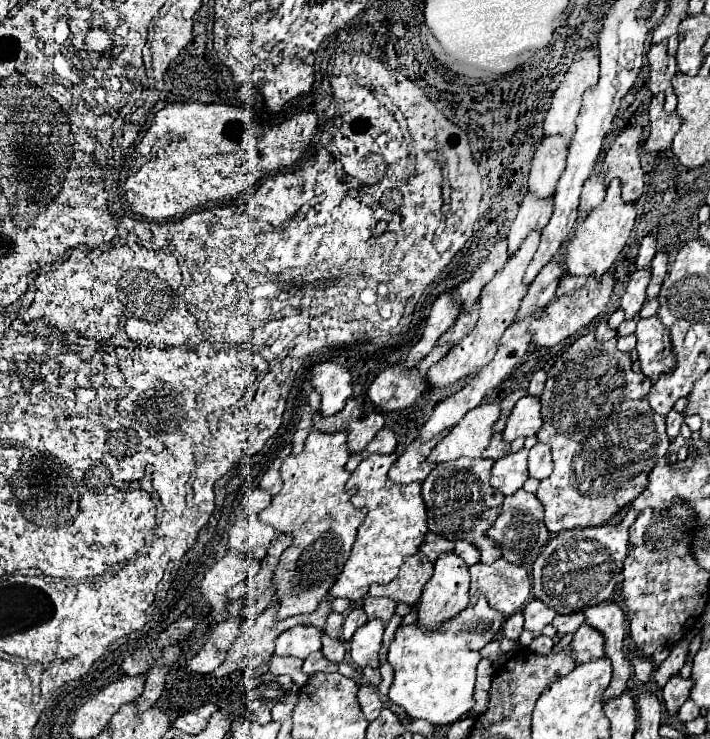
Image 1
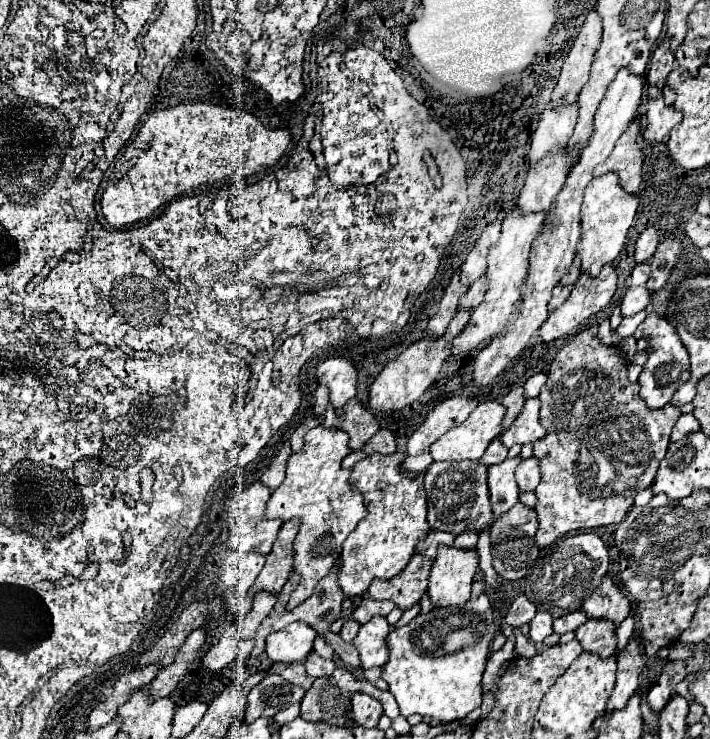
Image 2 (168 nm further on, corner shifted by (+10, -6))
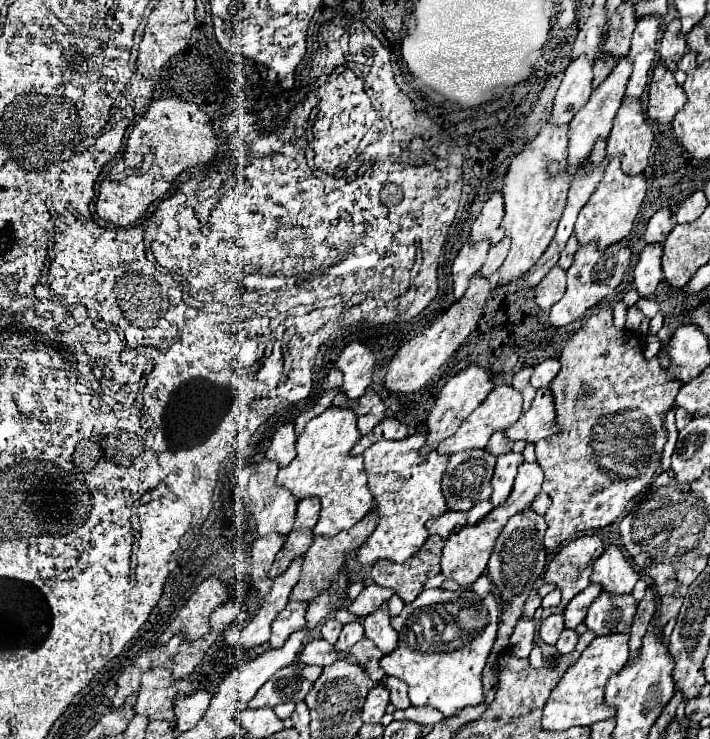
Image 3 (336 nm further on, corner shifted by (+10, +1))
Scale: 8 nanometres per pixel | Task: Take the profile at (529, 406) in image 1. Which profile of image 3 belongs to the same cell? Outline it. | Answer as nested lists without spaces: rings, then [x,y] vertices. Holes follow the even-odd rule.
[[[540,388],[530,410],[520,416],[516,424],[512,424],[504,434],[510,440],[524,440],[524,442],[538,442],[552,434],[560,432],[556,424],[556,408],[554,396],[550,388]]]

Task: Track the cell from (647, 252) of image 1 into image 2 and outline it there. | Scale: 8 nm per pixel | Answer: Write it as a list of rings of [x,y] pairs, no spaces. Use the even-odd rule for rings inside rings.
[[[648,227],[648,229],[638,237],[638,241],[636,241],[636,249],[634,249],[636,263],[648,261],[648,259],[654,255],[656,247],[658,247],[658,233],[656,233],[656,229]]]

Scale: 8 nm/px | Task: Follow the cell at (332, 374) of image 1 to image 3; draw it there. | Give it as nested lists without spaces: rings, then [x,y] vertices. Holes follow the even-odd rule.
[[[352,341],[340,354],[336,366],[344,372],[344,392],[350,400],[360,398],[372,384],[376,356],[363,342]]]

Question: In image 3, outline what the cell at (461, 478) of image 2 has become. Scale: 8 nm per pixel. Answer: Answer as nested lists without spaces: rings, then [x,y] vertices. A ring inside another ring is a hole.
[[[466,450],[452,454],[442,480],[448,508],[468,512],[474,504],[490,498],[494,464],[496,456],[486,450]]]

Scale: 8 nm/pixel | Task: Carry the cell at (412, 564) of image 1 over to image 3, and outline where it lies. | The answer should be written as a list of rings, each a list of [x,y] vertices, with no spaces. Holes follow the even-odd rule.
[[[432,534],[424,542],[424,546],[404,564],[396,564],[390,560],[378,560],[372,566],[372,580],[378,586],[392,588],[408,604],[422,592],[424,582],[428,578],[440,574],[442,548],[444,548],[444,540]]]

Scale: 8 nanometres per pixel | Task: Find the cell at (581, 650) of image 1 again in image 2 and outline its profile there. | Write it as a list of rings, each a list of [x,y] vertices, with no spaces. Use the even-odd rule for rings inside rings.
[[[590,619],[576,629],[576,639],[582,649],[588,653],[596,653],[602,659],[610,657],[616,651],[616,633],[614,625],[606,619]]]

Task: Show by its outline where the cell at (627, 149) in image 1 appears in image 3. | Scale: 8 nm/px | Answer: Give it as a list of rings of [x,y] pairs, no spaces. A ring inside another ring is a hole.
[[[624,98],[614,118],[614,128],[608,138],[606,154],[620,156],[624,172],[638,174],[644,172],[648,164],[652,142],[652,126],[646,122],[640,98]]]

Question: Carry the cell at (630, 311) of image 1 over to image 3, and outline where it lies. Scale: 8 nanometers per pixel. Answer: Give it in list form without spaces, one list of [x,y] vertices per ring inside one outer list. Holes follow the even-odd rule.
[[[648,244],[640,254],[640,260],[634,268],[634,284],[642,298],[652,296],[658,284],[664,280],[660,260],[662,260],[662,244],[652,244],[652,246]]]

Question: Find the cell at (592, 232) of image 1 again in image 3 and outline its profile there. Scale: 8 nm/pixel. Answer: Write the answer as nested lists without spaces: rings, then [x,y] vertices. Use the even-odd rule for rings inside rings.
[[[620,156],[613,157],[606,168],[604,180],[600,182],[598,190],[592,194],[590,202],[578,214],[574,236],[578,238],[580,244],[588,244],[588,242],[596,240],[598,248],[608,248],[610,244],[620,242],[622,238],[626,238],[630,234],[630,230],[634,226],[634,218],[644,200],[644,194],[646,194],[644,174],[636,174],[636,176],[624,174]]]

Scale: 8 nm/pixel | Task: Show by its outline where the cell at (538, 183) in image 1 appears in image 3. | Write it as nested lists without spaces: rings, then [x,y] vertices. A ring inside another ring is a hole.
[[[586,56],[570,62],[554,98],[554,110],[550,118],[552,124],[570,122],[572,116],[576,116],[576,112],[588,102],[588,96],[592,94],[592,64],[594,60],[588,60]]]

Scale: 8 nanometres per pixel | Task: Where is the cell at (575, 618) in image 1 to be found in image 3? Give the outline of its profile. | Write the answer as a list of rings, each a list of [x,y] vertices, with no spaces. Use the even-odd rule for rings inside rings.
[[[590,584],[588,588],[584,588],[584,592],[580,592],[576,598],[570,600],[568,608],[564,610],[564,618],[566,618],[566,628],[576,628],[580,622],[584,622],[584,616],[592,604],[592,600],[600,594],[600,584]]]

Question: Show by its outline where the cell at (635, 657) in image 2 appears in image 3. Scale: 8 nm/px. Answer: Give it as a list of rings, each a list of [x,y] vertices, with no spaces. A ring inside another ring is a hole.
[[[648,588],[644,598],[640,600],[638,612],[634,616],[634,624],[632,624],[632,632],[630,632],[630,658],[636,658],[640,652],[642,638],[650,626],[654,610],[656,610],[656,592],[652,588]]]

